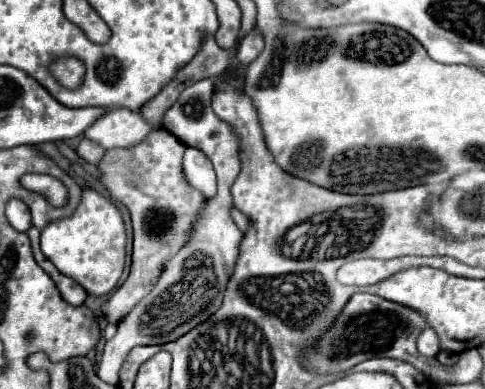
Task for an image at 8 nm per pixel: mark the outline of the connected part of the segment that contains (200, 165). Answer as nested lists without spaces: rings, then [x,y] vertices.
[[[187,147],[185,155],[183,155],[183,173],[185,173],[185,181],[193,189],[201,191],[207,199],[215,195],[217,183],[215,183],[215,175],[213,175],[213,165],[205,157],[205,153],[201,153],[195,147]]]

